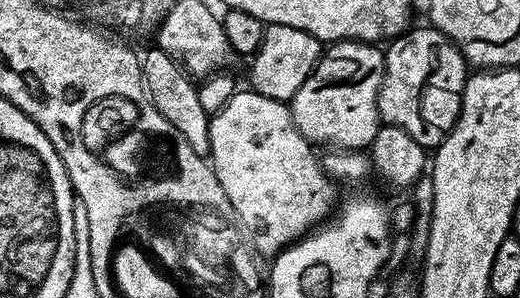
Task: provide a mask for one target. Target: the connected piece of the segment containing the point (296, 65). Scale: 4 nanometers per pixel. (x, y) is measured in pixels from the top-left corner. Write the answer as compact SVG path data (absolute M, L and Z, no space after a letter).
M268 25L259 45L251 54L248 65L248 81L251 92L275 101L291 102L293 95L306 83L320 60L322 42L314 35L289 25Z

